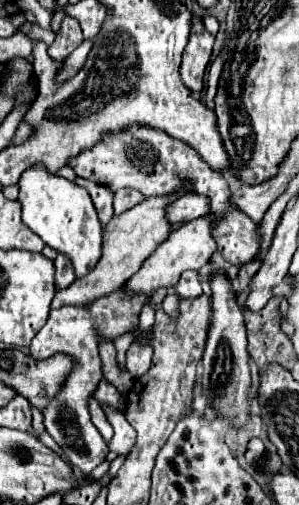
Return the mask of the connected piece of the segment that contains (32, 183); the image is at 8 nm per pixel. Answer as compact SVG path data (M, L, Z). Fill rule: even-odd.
M31 167L29 171L25 171L25 175L21 175L19 189L19 203L23 205L25 225L33 233L37 233L45 241L45 245L49 245L57 253L63 253L71 261L75 277L87 275L101 257L103 229L89 193L73 181L47 173L43 167Z

